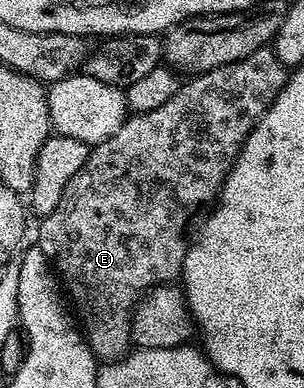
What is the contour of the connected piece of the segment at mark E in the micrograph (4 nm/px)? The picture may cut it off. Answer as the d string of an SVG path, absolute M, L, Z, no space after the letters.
M271 48L253 52L249 56L245 56L245 60L240 62L225 64L221 68L213 68L204 74L188 77L180 85L178 92L169 96L169 100L165 100L165 104L161 104L161 108L153 108L153 112L145 112L144 114L131 114L121 124L121 128L117 128L117 132L113 132L113 136L109 136L109 140L90 147L81 172L77 172L77 176L73 176L73 180L65 188L61 204L40 221L43 223L39 226L37 245L43 249L45 256L51 261L56 275L61 279L62 285L69 291L69 298L73 306L73 301L75 301L76 307L74 306L74 309L80 310L77 318L81 323L81 329L100 363L115 362L128 353L129 347L132 345L131 315L135 309L135 303L154 286L174 283L182 275L183 261L189 245L187 229L190 228L195 213L202 206L208 205L207 207L210 207L218 199L219 191L223 189L223 181L227 178L231 167L234 166L235 157L239 154L239 149L243 147L244 140L247 139L249 132L259 122L259 117L271 107L273 99L283 91L283 86L287 83L288 77L288 67L284 66L281 60L277 60L274 49Z

